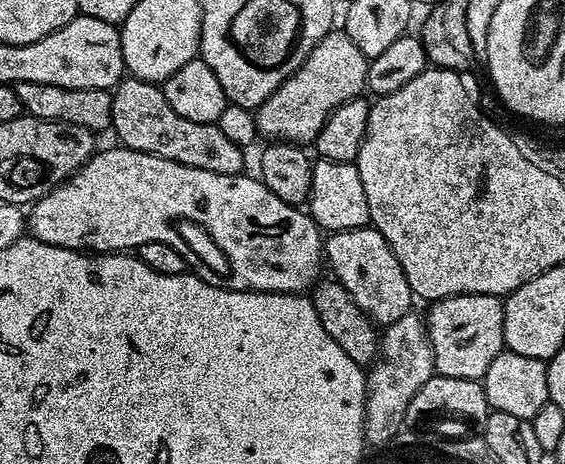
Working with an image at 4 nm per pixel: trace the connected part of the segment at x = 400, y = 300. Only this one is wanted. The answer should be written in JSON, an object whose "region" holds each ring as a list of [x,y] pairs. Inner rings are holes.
{"region":[[[369,224],[353,230],[338,230],[324,238],[324,257],[327,265],[332,265],[335,281],[350,292],[354,304],[366,312],[366,316],[383,328],[394,324],[394,320],[402,320],[413,309],[414,295],[406,280],[406,272],[402,272],[402,264],[394,256],[390,244]]]}

